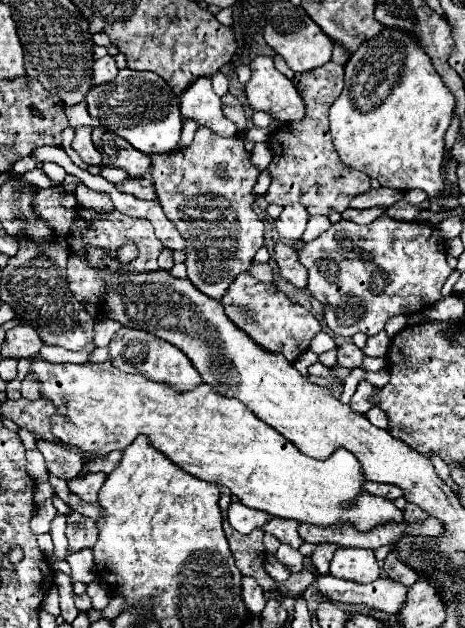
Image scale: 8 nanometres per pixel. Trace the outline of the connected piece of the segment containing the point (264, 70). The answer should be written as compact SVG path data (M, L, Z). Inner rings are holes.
M256 57L250 69L252 77L246 85L246 97L252 109L268 111L274 119L282 121L306 117L306 105L298 89L274 67L272 57Z

